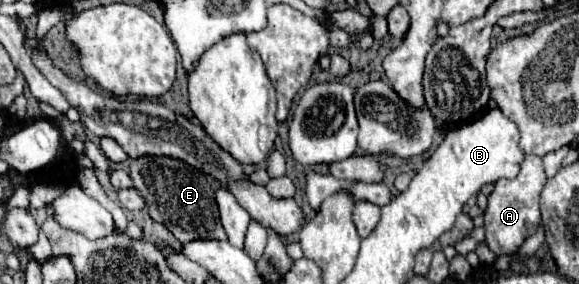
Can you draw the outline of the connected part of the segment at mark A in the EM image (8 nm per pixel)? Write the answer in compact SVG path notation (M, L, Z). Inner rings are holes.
M525 156L521 172L513 180L497 180L495 190L489 196L489 206L485 210L485 230L487 230L487 244L495 254L513 254L521 248L525 238L535 234L537 226L541 224L541 210L539 210L539 194L545 186L547 178L543 172L543 160L539 156Z

